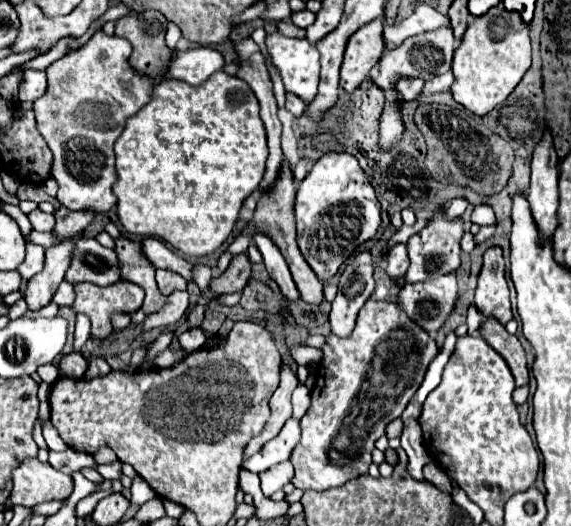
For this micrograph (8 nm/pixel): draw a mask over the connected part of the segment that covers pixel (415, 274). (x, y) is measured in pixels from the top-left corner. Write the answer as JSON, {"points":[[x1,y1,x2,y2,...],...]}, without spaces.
{"points":[[433,212,431,214,431,222,427,228,423,228,421,232,417,232,415,236,409,238,407,242,407,250,409,250,409,270,405,274,405,282,413,284,413,282,423,282,427,278,435,278,435,276,443,276,443,274,451,274,459,268,459,240,463,236,463,222,461,218,447,222,447,218,443,216,443,212]]}

